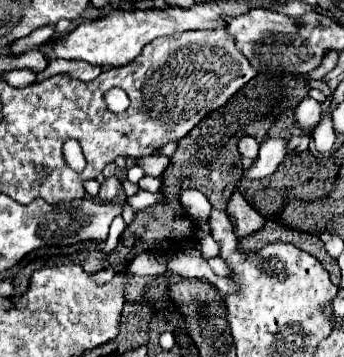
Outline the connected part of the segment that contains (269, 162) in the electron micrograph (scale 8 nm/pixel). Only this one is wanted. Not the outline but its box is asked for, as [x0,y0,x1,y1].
[243,139,287,179]

